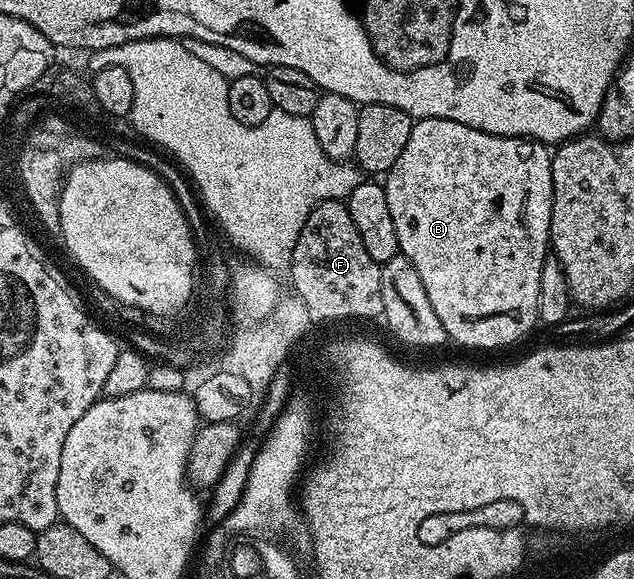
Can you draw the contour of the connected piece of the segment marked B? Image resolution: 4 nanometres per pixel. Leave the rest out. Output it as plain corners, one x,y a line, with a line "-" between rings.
424,117
415,120
412,135
408,135
408,144
404,146
404,151
400,151
400,159
396,159
389,173
385,174
388,212
392,214
392,224
396,226
398,252
410,260
412,267
416,267
420,279
424,282
424,291
428,291
432,311
436,311
436,319
440,319
451,342
467,345
470,349
498,349
501,345
510,345
513,341
520,340
536,325
540,271
550,249
550,220
554,202
551,156
551,150
547,146
540,141
532,141
529,137
497,137
491,133
476,131
472,127
464,127
464,123
456,123
452,119

